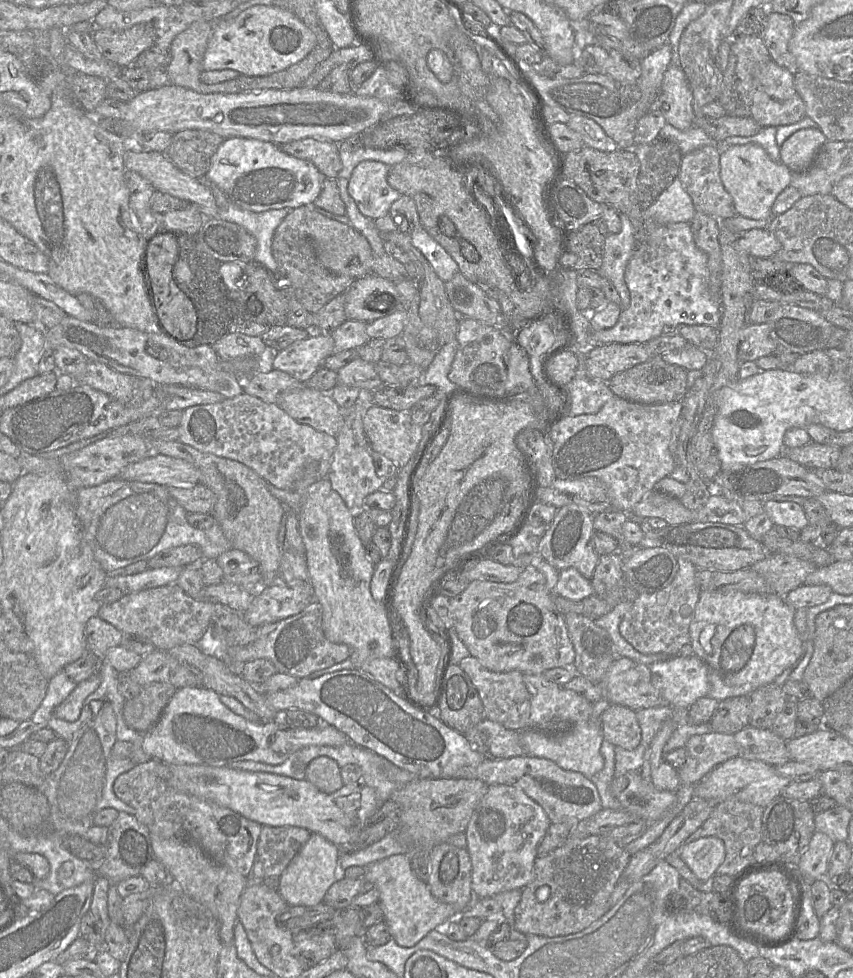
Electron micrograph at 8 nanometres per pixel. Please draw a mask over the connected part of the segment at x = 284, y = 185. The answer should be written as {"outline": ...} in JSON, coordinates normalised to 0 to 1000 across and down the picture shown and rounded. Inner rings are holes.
{"outline":[[[295,141],[263,142],[240,179],[272,209],[295,217],[345,214],[367,208],[381,181],[366,166],[335,157],[325,147]]]}

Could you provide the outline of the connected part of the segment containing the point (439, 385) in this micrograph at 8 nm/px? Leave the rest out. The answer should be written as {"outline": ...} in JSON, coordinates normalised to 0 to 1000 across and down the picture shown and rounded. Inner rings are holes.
{"outline":[[[535,347],[523,351],[490,388],[490,394],[508,394],[511,396],[511,402],[508,406],[515,410],[519,409],[521,404],[525,401],[535,399],[536,395],[525,388],[525,381],[536,356],[537,350]]]}

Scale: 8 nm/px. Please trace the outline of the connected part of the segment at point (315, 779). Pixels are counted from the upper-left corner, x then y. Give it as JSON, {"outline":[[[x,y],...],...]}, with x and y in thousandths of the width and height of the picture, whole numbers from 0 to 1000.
{"outline":[[[375,773],[363,778],[358,797],[383,812],[394,810],[403,803],[400,784],[392,776],[382,773]]]}

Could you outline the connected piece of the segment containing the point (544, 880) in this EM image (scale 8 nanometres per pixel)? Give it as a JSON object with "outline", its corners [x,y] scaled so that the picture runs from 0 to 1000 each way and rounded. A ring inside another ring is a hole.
{"outline":[[[706,853],[685,857],[668,855],[654,867],[638,876],[630,876],[625,885],[625,898],[612,909],[612,915],[603,931],[603,950],[615,956],[639,958],[662,957],[679,953],[705,939],[713,931],[713,923],[722,904],[735,885],[739,873],[734,868]],[[642,906],[644,917],[632,921],[628,916],[631,908]]]}

